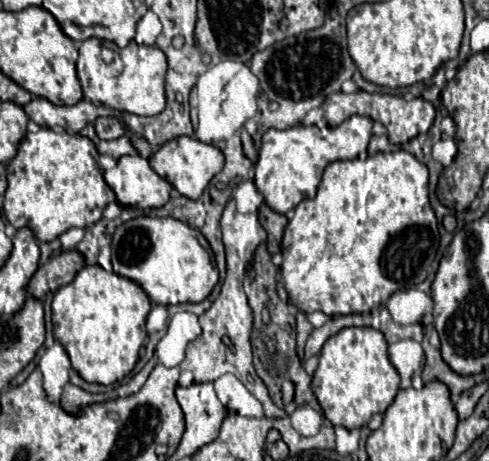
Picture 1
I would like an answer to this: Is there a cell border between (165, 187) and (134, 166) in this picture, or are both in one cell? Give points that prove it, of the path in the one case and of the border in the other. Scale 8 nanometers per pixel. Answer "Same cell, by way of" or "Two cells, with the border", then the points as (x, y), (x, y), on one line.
Same cell, by way of (143, 175)

